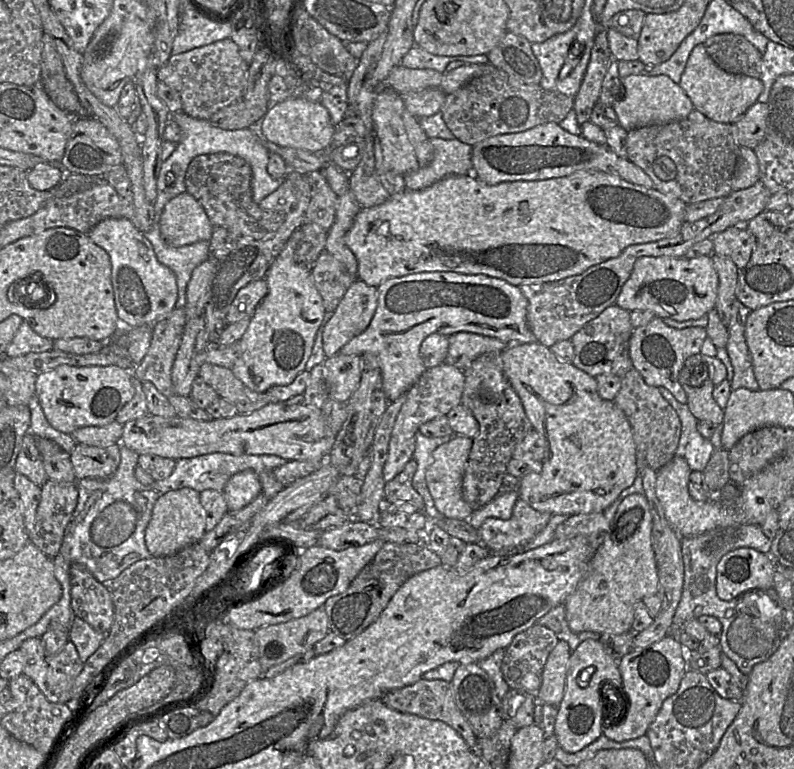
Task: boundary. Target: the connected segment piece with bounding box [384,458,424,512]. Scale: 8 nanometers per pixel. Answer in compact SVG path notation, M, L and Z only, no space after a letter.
M413 458L407 462L403 470L397 476L386 482L384 497L387 502L409 502L419 509L419 512L423 512L423 498L412 484L416 470L417 462Z

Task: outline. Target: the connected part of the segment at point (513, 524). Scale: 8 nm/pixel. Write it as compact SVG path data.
M518 499L510 519L487 518L478 528L481 544L490 554L511 553L534 538L549 522L552 515L531 508Z

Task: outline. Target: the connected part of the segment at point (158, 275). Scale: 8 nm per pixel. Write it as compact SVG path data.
M104 219L89 231L88 236L110 257L115 306L119 319L128 325L125 328L153 325L176 308L178 288L175 274L158 261L151 242L129 219Z

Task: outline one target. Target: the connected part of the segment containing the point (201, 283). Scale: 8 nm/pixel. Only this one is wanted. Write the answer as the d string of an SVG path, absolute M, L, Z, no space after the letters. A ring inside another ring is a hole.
M211 257L198 265L187 284L185 313L189 317L204 315L218 263Z

